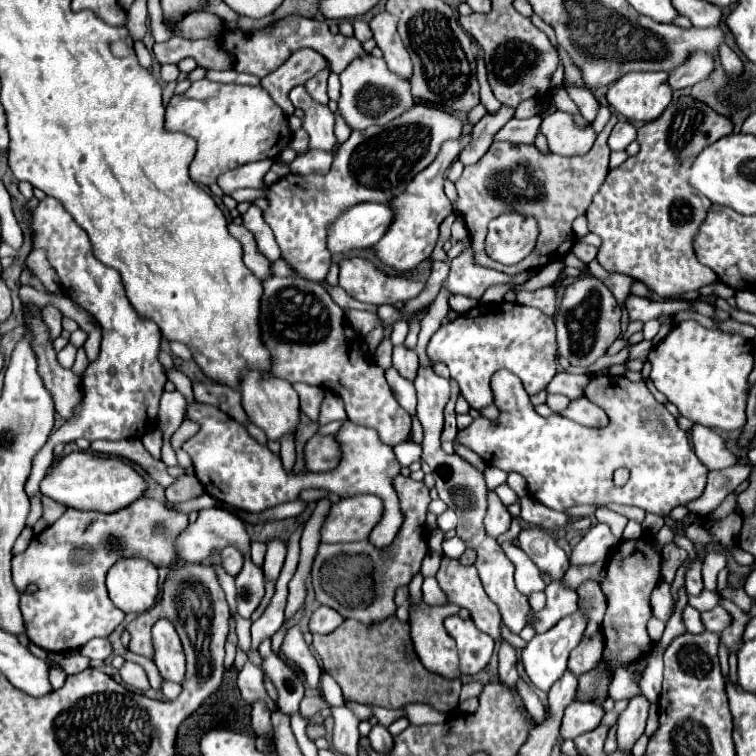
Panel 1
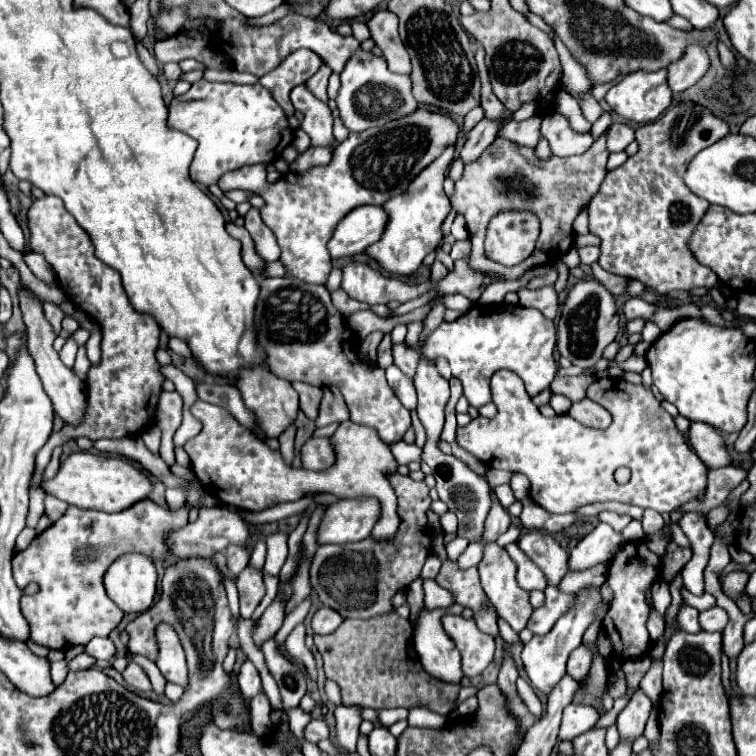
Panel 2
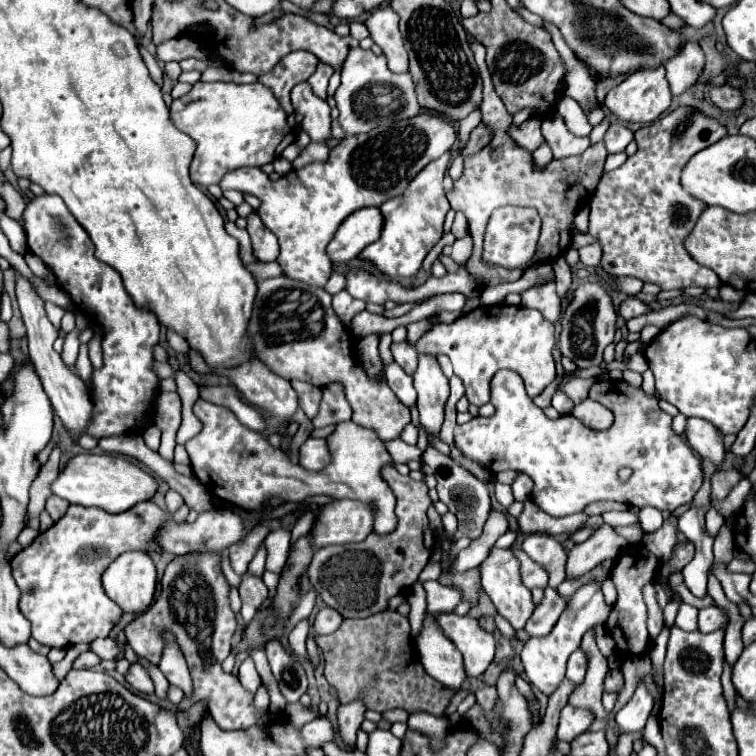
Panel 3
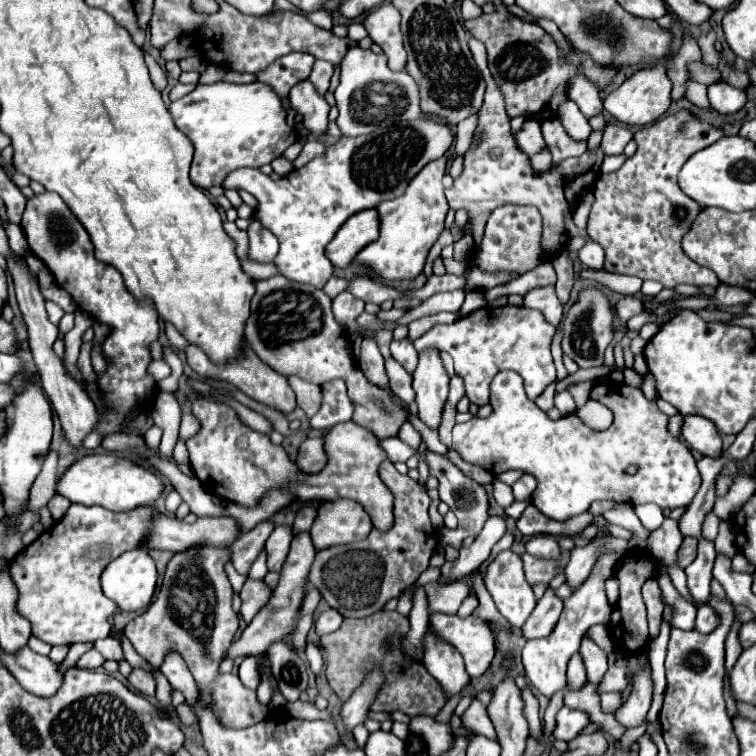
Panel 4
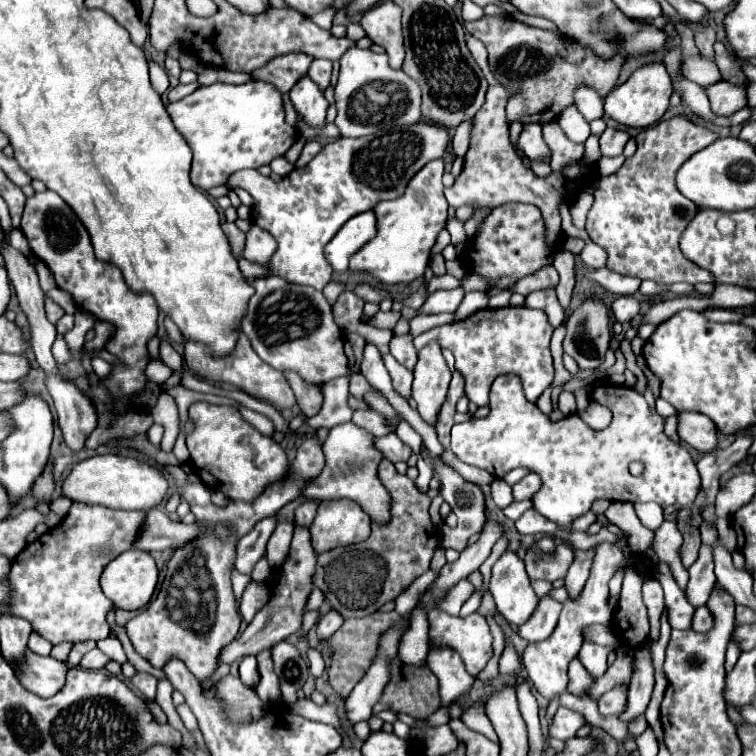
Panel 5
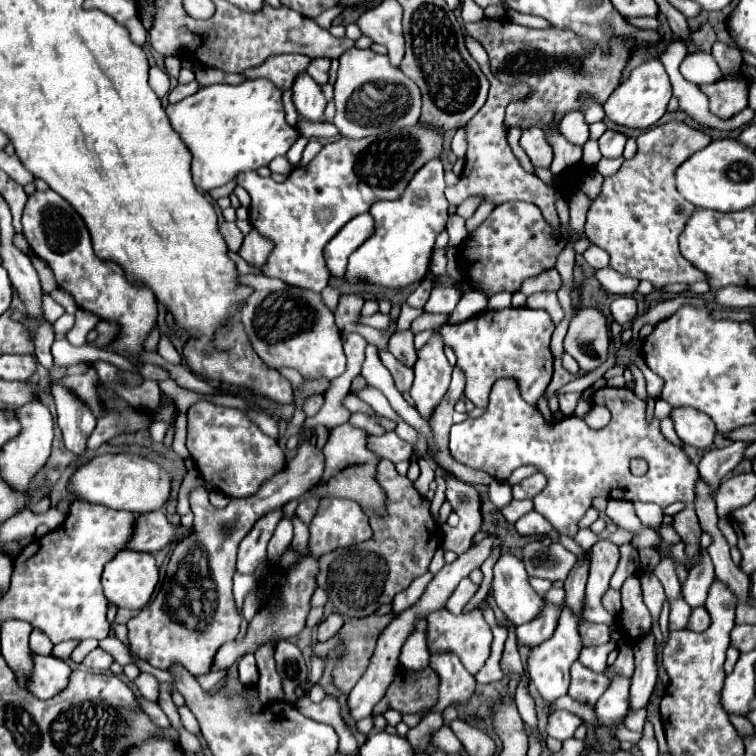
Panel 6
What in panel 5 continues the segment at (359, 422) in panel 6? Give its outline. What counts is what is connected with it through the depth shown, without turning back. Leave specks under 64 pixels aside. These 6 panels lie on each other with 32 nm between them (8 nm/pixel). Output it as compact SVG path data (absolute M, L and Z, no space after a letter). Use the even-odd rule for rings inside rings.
M372 408L354 412L352 422L354 422L356 426L360 426L360 428L366 428L372 436L384 436L384 434L388 434L388 432L394 432L394 428L396 428L396 424L398 424L398 420L392 420L392 426L388 426L388 424L386 424L386 418L380 416L380 414L378 414L376 410L372 410Z

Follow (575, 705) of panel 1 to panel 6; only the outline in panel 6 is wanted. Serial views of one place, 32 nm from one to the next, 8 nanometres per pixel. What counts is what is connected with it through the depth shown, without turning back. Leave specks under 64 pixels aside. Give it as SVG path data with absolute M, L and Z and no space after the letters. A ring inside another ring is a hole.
M556 710L548 716L548 726L546 726L546 732L548 736L564 742L568 738L572 738L574 730L582 724L582 720L566 710Z

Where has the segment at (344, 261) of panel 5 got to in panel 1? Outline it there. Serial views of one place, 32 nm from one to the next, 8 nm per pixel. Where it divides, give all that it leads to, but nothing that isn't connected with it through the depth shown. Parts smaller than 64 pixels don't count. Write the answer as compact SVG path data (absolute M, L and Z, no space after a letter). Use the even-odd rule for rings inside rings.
M364 202L356 204L328 228L328 250L332 254L346 254L374 246L388 230L392 210L386 204Z

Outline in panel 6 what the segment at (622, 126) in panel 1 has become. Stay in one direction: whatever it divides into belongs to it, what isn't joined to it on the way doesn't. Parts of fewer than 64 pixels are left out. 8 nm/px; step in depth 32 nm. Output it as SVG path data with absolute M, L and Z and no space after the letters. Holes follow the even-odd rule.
M606 130L600 136L600 140L598 140L600 154L604 158L618 158L618 156L622 156L624 144L626 144L626 136L620 134L620 132L614 132L614 130Z

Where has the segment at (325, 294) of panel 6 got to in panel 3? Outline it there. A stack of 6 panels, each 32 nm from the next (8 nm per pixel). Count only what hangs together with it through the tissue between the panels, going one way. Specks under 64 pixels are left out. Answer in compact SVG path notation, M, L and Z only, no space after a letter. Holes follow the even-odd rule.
M334 270L334 274L330 276L330 280L326 282L326 286L324 286L324 290L328 292L328 294L336 294L336 292L340 292L340 290L344 290L344 286L346 286L346 280L344 280L344 276L338 272L338 270Z

